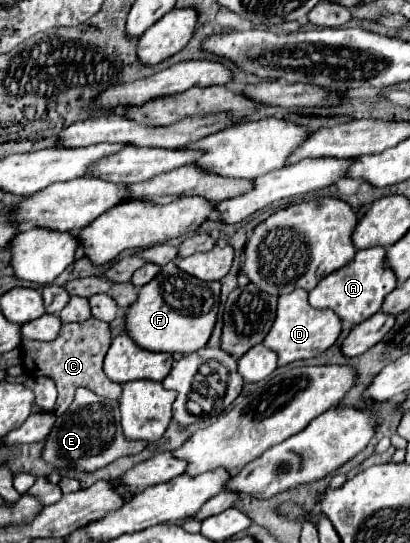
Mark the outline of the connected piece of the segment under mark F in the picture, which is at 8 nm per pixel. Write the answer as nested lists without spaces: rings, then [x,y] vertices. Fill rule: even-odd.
[[[170,263],[170,265],[162,267],[162,271],[158,273],[158,277],[154,277],[154,281],[150,281],[142,289],[138,289],[136,301],[132,305],[128,305],[128,309],[124,313],[124,331],[130,335],[132,341],[136,341],[136,345],[140,345],[142,349],[148,349],[148,351],[182,353],[182,355],[194,353],[194,351],[202,349],[206,345],[206,341],[210,339],[214,321],[218,315],[218,305],[220,305],[220,283],[200,281],[200,279],[184,273],[182,269],[178,269],[176,263]]]

